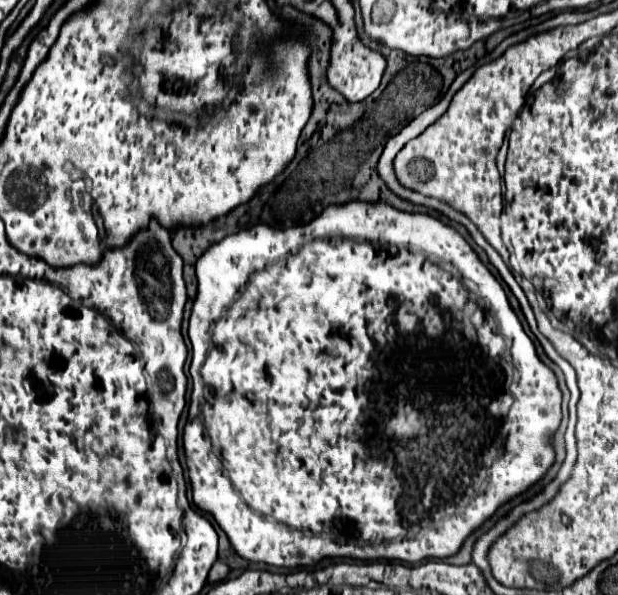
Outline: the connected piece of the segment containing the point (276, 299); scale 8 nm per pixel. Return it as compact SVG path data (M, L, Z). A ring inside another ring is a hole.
M350 201L344 204L344 206L330 205L330 207L326 207L322 212L323 213L320 213L318 217L315 217L308 223L308 225L298 225L298 227L274 230L274 228L269 225L260 223L260 225L254 227L254 229L239 231L236 234L230 235L230 237L226 237L222 243L212 245L212 247L198 259L198 263L196 263L198 295L196 295L194 305L192 305L190 329L188 329L188 335L190 335L190 341L192 341L192 365L190 365L190 375L192 375L192 379L194 379L194 399L198 399L200 393L202 393L202 377L204 377L204 383L206 383L206 387L208 387L208 391L210 391L212 397L208 399L208 403L206 403L206 407L204 407L204 425L206 425L206 431L208 431L210 439L204 435L202 423L200 423L196 417L190 417L188 425L184 427L184 435L182 435L182 439L184 439L184 451L186 451L186 465L188 465L188 473L190 473L190 481L192 481L192 499L194 499L194 503L196 503L200 509L204 509L204 511L208 511L208 513L214 515L216 523L218 523L218 525L222 527L222 531L228 535L228 539L230 539L232 547L236 549L236 553L238 553L240 557L248 559L248 561L254 561L254 563L268 563L268 565L274 565L274 567L312 567L312 565L318 563L322 557L354 557L354 559L368 559L368 561L370 561L370 559L380 559L380 557L382 557L382 559L398 559L398 561L406 561L406 563L416 563L416 561L422 561L422 559L426 559L426 557L450 557L450 555L454 555L454 553L460 549L460 545L464 543L464 539L466 539L476 527L480 527L490 515L494 515L494 511L496 511L502 503L506 503L506 501L512 499L514 495L520 495L520 493L526 491L530 485L534 485L536 481L540 481L540 479L544 477L544 473L550 469L550 465L554 463L552 435L554 435L554 431L558 429L560 419L562 419L562 415L560 415L562 393L560 393L560 389L558 389L556 375L554 375L554 373L538 359L536 347L534 347L532 339L524 333L522 323L520 323L518 316L512 309L502 285L497 281L496 277L488 271L487 267L481 262L470 245L462 239L452 227L448 227L448 225L444 225L442 221L438 221L438 219L430 217L430 215L424 215L424 213L402 213L402 211L396 211L396 209L390 207L390 205L362 205L362 201ZM286 253L294 253L294 255L290 255L286 261L278 261L278 257L284 257ZM482 301L484 301L484 305L490 309L490 313L492 313L492 317L494 317L494 321L496 321L498 327L488 327L488 329L484 329L484 321L480 319L480 305L482 305ZM216 321L218 321L218 325L214 327L214 333L212 333L212 347L210 347L210 327L212 327ZM228 331L243 331L239 334L238 345L236 345L236 343L234 343L234 345L232 345L232 343L228 345ZM504 341L506 341L508 347L510 347L510 355L512 355L512 363L514 363L514 377L512 377L512 383L510 383L510 387L508 387L510 391L506 389L506 371L504 371L506 365L502 363L502 361L504 361Z

